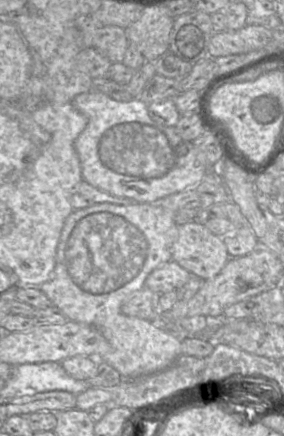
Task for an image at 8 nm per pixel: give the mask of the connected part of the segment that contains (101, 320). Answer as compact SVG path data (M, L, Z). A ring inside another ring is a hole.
M99 203L73 210L62 228L53 276L38 287L53 306L63 312L67 320L91 325L102 333L109 342L109 352L98 361L114 367L123 379L144 377L163 371L182 355L181 338L177 334L160 328L155 322L127 316L121 311L123 301L131 293L145 287L148 275L172 260L172 245L178 236L178 227L173 213L160 204Z

